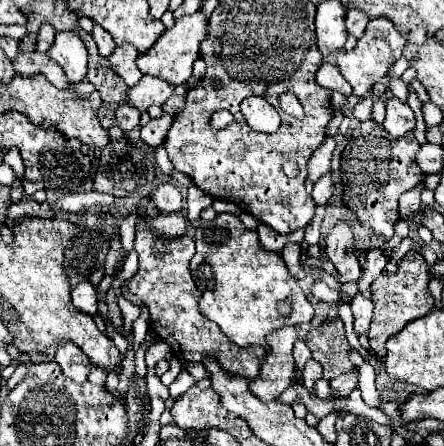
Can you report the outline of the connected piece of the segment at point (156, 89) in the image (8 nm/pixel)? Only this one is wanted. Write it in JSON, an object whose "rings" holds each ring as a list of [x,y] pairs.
{"rings":[[[144,75],[134,87],[128,89],[128,105],[144,113],[150,105],[164,105],[172,95],[172,85],[164,79]]]}

